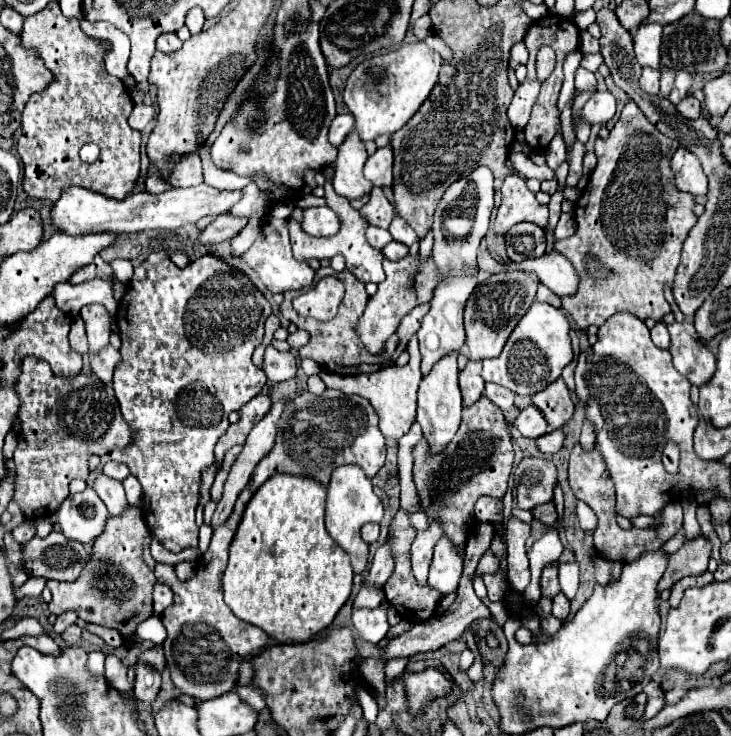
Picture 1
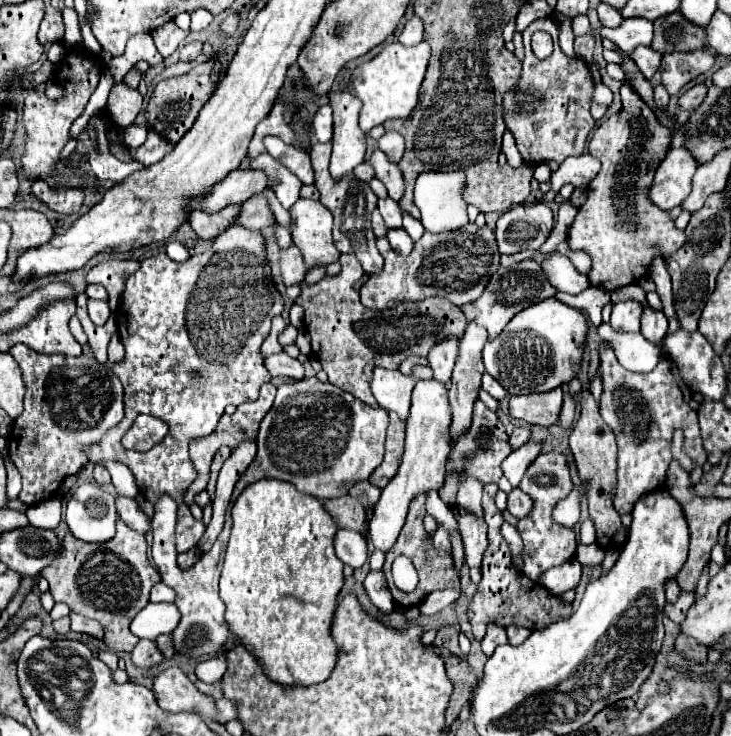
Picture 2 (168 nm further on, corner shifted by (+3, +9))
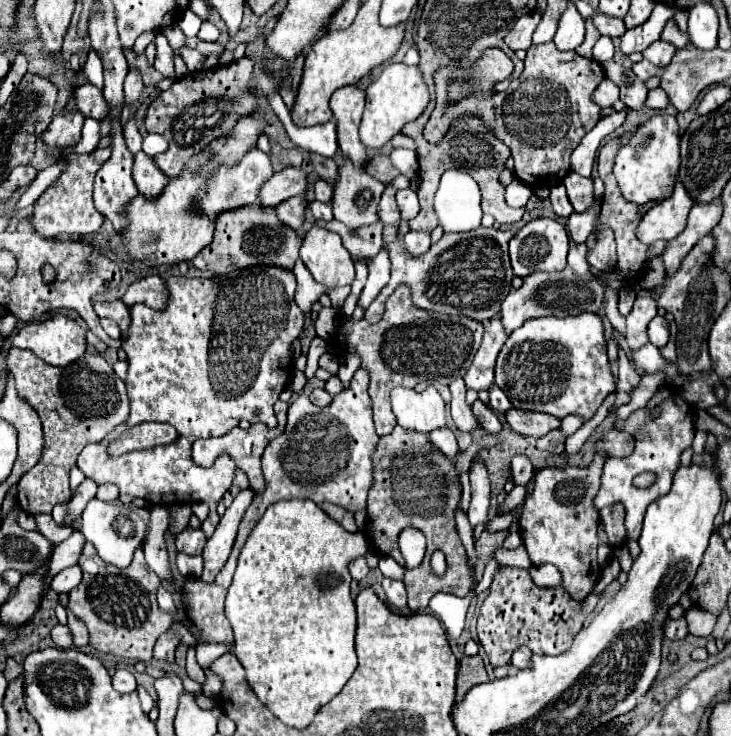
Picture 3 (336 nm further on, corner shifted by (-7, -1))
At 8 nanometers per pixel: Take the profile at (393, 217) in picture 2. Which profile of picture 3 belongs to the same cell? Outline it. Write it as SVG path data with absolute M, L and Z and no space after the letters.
M387 185L381 201L379 201L379 207L377 207L377 215L379 215L379 221L383 223L399 223L399 209L397 209L397 203L395 203L395 193L397 189L393 185Z

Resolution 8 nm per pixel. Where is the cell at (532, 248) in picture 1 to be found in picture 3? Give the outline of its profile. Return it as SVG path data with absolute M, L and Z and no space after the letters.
M535 219L527 223L511 241L509 241L509 255L511 267L517 277L527 277L537 271L563 271L567 267L567 253L569 253L569 237L565 227L555 219Z

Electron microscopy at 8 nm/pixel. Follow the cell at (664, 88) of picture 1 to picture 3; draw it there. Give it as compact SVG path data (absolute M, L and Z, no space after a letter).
M653 115L643 125L639 125L629 141L615 155L613 175L623 197L631 203L659 203L671 197L673 187L677 183L679 171L679 127L677 119L671 115Z

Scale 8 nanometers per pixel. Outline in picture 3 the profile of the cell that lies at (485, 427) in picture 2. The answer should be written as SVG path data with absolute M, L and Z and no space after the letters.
M479 399L473 403L473 413L475 413L479 425L481 425L485 431L489 431L489 433L501 431L501 421L497 419L497 415L495 415L485 403L481 403Z

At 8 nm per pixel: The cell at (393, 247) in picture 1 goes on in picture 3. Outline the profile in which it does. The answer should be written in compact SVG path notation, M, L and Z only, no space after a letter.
M409 231L405 235L405 245L413 255L423 255L431 247L431 235L425 231Z

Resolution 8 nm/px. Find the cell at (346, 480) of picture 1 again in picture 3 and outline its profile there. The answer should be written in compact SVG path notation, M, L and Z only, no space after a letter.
M359 557L359 559L355 559L355 561L349 565L349 571L351 571L351 577L359 581L359 579L363 579L363 577L369 573L369 567L367 567L365 559Z

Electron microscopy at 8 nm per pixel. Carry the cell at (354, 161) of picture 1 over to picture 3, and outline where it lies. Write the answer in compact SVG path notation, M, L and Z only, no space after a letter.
M347 85L337 89L331 97L331 111L337 121L337 143L345 157L355 163L355 167L365 167L369 161L367 149L359 143L359 123L365 105L365 91L357 85Z

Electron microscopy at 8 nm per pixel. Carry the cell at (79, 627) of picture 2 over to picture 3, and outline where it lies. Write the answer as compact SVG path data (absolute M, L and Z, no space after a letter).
M67 609L67 627L71 627L71 635L73 635L73 645L77 648L88 645L89 632L85 623L81 619L75 619L75 615Z

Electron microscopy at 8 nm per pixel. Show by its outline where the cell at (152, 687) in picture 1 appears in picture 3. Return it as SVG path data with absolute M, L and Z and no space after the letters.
M163 633L163 635L157 639L157 643L155 643L153 657L155 657L157 661L161 661L161 663L171 665L171 663L175 661L175 649L177 649L179 643L181 643L181 639L179 639L177 635L173 635L173 633Z

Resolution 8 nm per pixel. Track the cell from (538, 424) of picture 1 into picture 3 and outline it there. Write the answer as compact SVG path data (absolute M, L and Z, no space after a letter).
M517 455L511 461L511 471L513 471L513 481L519 485L527 485L533 477L533 467L531 461L525 455Z

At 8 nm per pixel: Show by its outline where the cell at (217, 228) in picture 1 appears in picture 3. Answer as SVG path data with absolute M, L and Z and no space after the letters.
M299 195L299 197L291 197L283 203L279 203L279 207L275 207L275 209L277 209L279 219L285 225L289 225L293 229L299 229L305 221L305 209L307 209L305 203L307 203L307 199L303 195Z

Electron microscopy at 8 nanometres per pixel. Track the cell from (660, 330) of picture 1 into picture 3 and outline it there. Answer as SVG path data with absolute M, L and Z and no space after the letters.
M661 315L653 317L651 323L649 323L649 341L655 347L661 349L667 343L667 339L669 339L669 323L667 323L667 319L661 317Z

